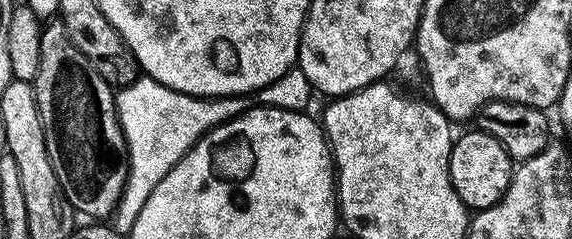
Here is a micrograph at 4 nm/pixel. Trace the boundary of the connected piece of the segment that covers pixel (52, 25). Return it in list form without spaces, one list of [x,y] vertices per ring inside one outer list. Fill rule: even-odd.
[[[59,19],[48,21],[47,25],[41,28],[40,38],[42,39],[42,59],[38,59],[38,75],[34,82],[34,88],[38,103],[38,115],[42,119],[42,135],[46,139],[46,155],[50,155],[50,167],[54,167],[54,175],[58,175],[58,183],[77,214],[83,215],[85,213],[88,216],[85,218],[88,219],[111,218],[118,207],[124,184],[128,178],[128,158],[124,144],[124,132],[116,114],[116,93],[112,86],[106,83],[106,79],[102,79],[102,75],[98,75],[98,71],[94,71],[94,67],[90,67],[90,59],[86,59],[86,55],[82,55],[82,51],[78,51],[78,47],[74,47],[74,39],[70,39],[63,21]]]

